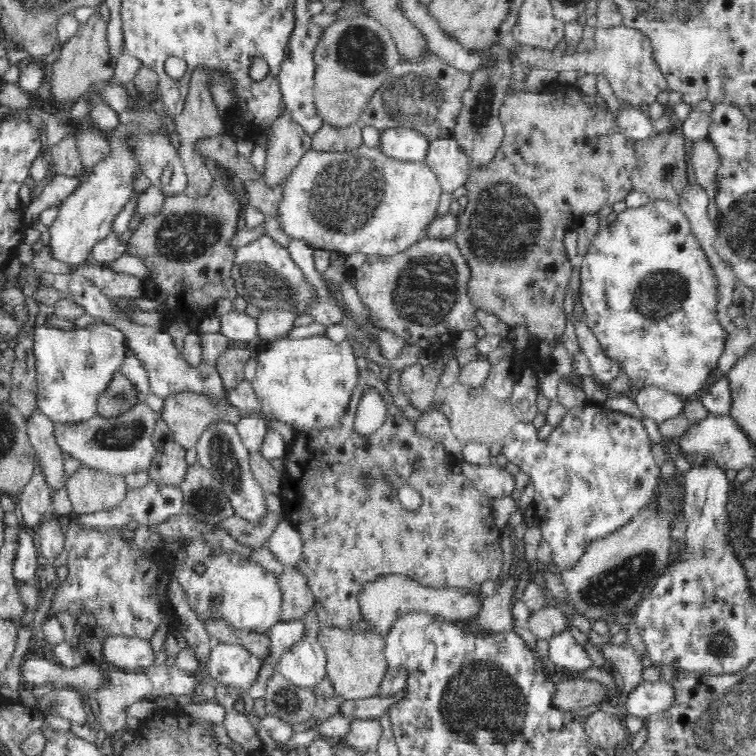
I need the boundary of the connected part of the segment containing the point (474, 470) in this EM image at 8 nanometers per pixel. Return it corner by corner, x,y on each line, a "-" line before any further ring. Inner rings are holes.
466,461
459,462
462,474
472,482
484,497
489,499
492,496
511,496
515,489
515,479
508,470
502,466
472,465

